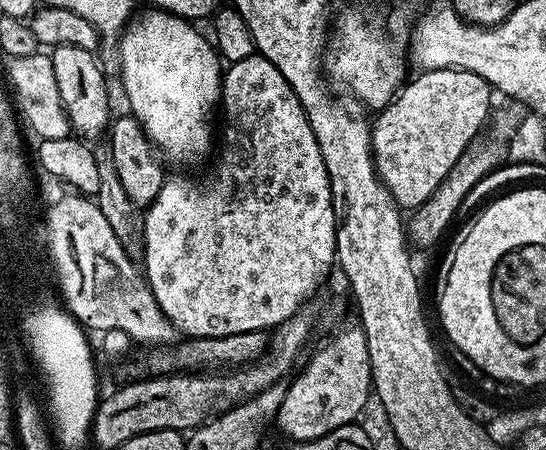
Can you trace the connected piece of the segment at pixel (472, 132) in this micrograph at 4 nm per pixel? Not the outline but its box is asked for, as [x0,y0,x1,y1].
[370,68,493,210]

